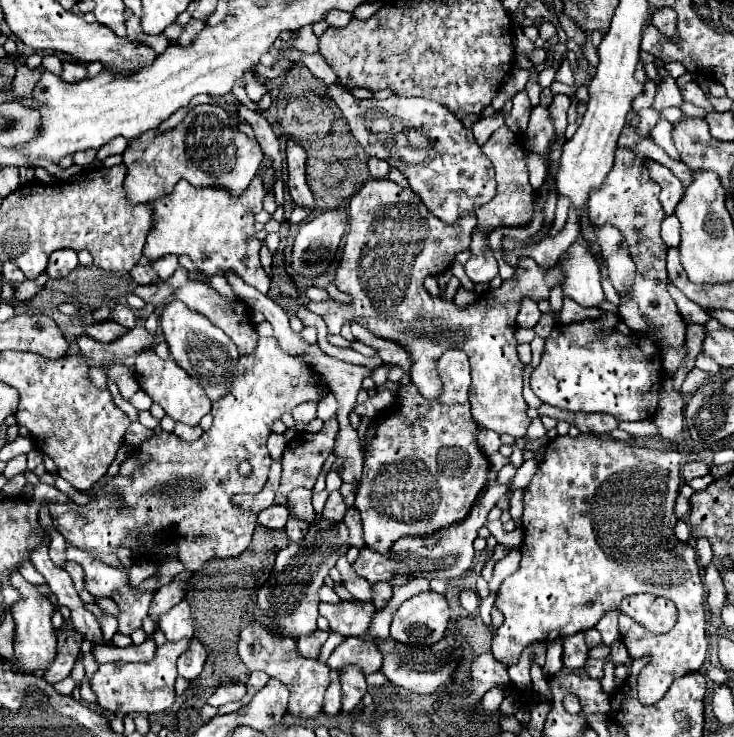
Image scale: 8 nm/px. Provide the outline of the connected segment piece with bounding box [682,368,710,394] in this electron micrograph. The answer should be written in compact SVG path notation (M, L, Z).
M694 368L688 376L686 376L686 380L684 380L684 384L682 384L682 394L692 394L698 386L702 386L702 382L708 382L708 374L704 372L704 370L698 370L698 368Z

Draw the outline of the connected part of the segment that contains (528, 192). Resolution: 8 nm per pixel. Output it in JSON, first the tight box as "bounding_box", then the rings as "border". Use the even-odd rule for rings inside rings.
{"bounding_box":[476,128,536,228],"border":[[[500,128],[482,146],[482,152],[492,160],[494,170],[496,170],[496,196],[488,204],[484,204],[476,210],[478,228],[528,224],[534,214],[536,192],[532,190],[532,186],[528,182],[528,170],[526,170],[526,162],[524,162],[524,146],[516,138],[504,138],[504,130]]]}

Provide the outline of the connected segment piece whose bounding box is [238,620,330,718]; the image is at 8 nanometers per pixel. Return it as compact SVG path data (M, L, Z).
M254 620L254 622L250 622L250 626L246 626L240 632L238 654L240 654L242 662L248 666L248 670L262 670L270 678L276 678L284 686L288 686L288 690L290 690L288 712L292 712L300 718L316 718L320 714L322 696L330 684L330 670L326 664L320 664L318 660L300 656L298 648L296 648L296 638L272 632L264 624Z

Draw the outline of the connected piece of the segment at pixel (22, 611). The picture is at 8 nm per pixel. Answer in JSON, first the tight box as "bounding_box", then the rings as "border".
{"bounding_box":[10,572,56,674],"border":[[[14,572],[10,576],[10,580],[14,582],[14,588],[20,590],[20,594],[22,594],[22,600],[18,604],[14,604],[14,608],[12,608],[12,618],[16,624],[14,656],[12,656],[14,668],[20,672],[30,672],[30,674],[46,672],[50,668],[52,660],[56,658],[56,632],[50,622],[50,618],[54,614],[54,606],[50,600],[42,598],[38,594],[38,588],[34,584],[26,582],[20,572]]]}

